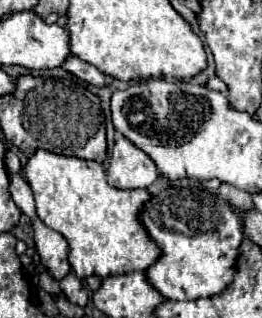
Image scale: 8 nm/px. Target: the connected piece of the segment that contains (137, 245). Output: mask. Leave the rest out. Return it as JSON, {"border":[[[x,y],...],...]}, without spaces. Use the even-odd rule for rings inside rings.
{"border":[[[41,148],[29,156],[21,172],[31,186],[41,222],[67,240],[69,264],[77,278],[89,274],[105,278],[109,274],[143,272],[159,258],[159,248],[139,222],[141,206],[151,198],[149,190],[113,188],[105,178],[103,164],[59,156]]]}

